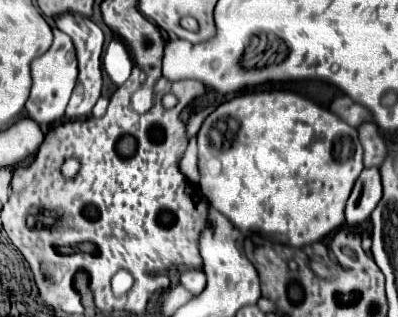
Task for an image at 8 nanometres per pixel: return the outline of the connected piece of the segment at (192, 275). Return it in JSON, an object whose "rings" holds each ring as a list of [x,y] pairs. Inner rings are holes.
{"rings":[[[188,270],[182,274],[180,280],[192,294],[200,294],[206,286],[206,274],[202,270]]]}

